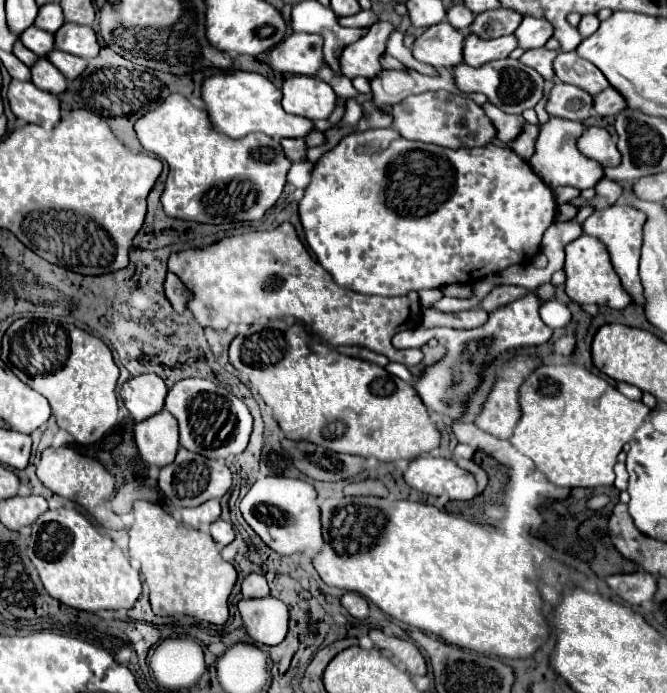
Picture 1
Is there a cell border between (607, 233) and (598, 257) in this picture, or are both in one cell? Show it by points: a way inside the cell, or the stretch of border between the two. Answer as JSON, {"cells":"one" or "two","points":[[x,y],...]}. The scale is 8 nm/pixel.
{"cells":"two","points":[[583,234],[597,237],[608,248],[612,265],[620,276],[624,289],[633,297],[633,303]]}

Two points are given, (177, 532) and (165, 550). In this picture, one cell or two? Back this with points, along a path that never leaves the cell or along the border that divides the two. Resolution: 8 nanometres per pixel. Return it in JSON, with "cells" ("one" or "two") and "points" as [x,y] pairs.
{"cells":"one","points":[[173,543]]}

